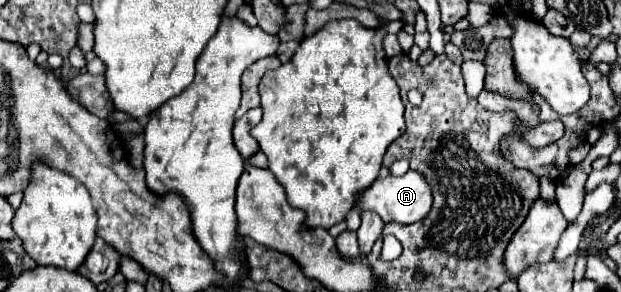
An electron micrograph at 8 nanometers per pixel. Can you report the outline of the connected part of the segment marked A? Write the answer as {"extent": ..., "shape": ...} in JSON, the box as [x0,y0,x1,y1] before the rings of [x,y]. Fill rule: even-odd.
{"extent":[357,170,433,224],"shape":[[[409,170],[403,176],[387,176],[377,178],[373,186],[369,186],[361,198],[357,200],[357,206],[361,210],[373,210],[377,212],[385,222],[399,222],[399,224],[413,224],[421,222],[425,214],[429,214],[433,206],[433,194],[429,190],[429,182],[425,182],[425,176],[421,172]]]}

